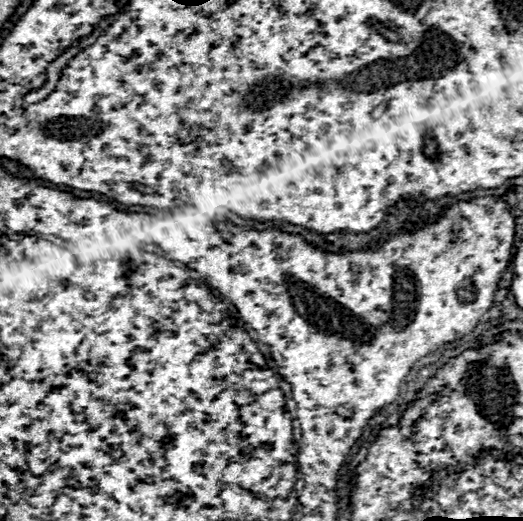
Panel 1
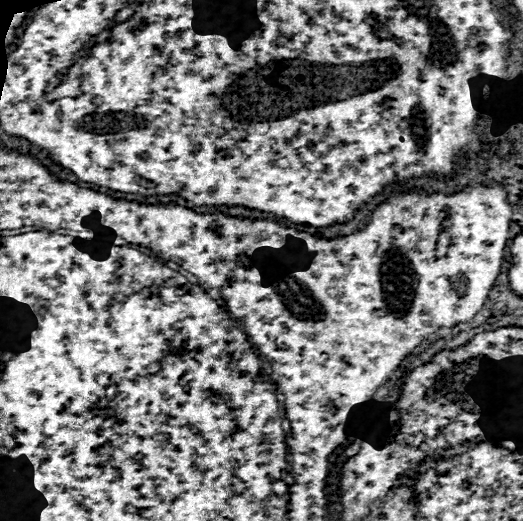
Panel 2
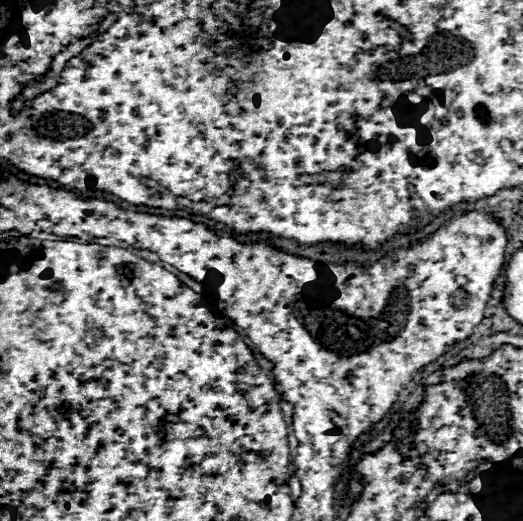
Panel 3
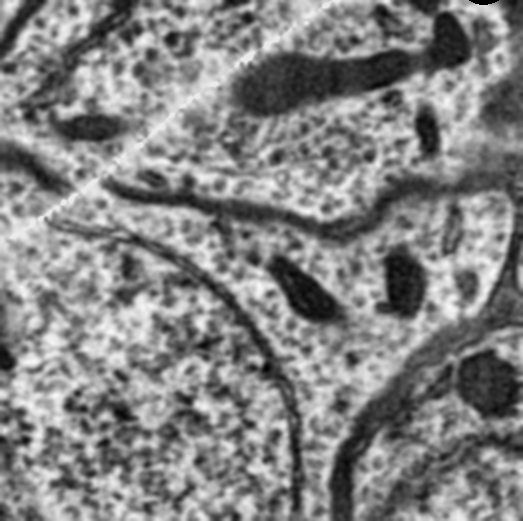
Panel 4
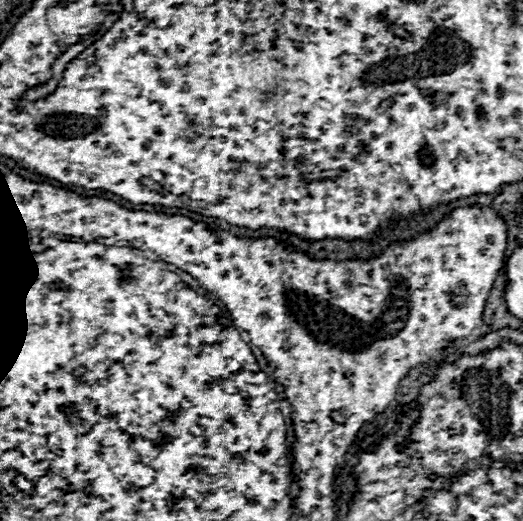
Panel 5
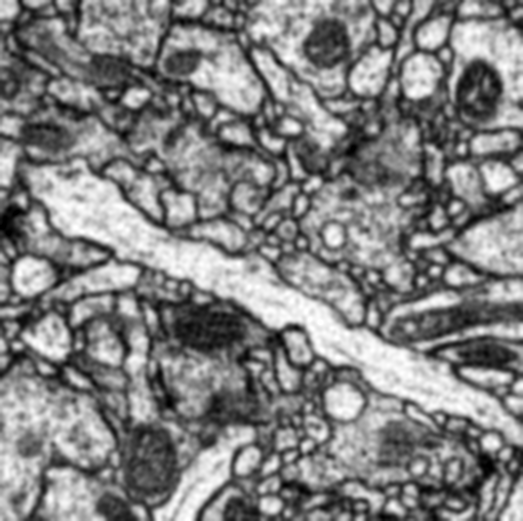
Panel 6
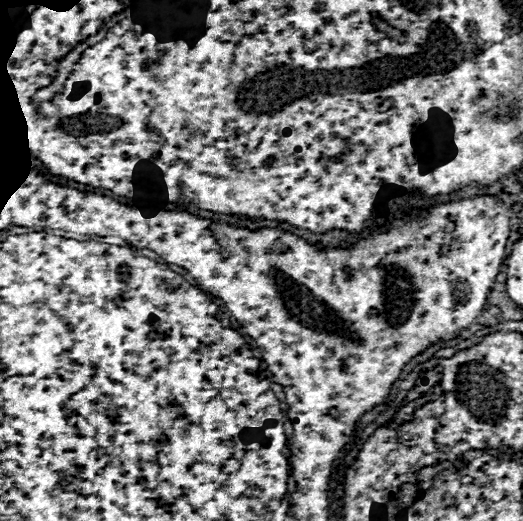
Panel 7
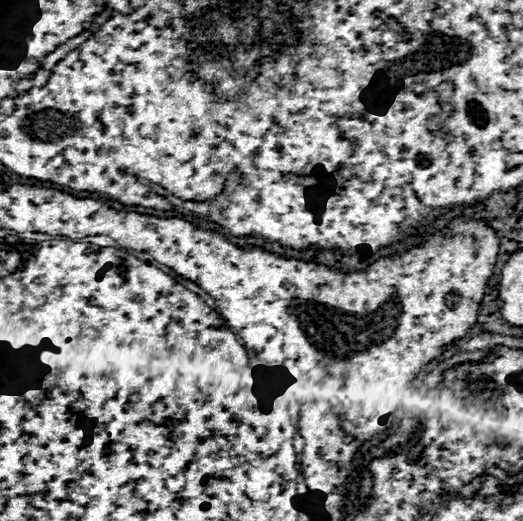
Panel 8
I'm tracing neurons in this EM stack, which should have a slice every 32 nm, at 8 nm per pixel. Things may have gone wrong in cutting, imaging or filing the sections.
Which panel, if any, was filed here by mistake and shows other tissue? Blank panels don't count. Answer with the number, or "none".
6

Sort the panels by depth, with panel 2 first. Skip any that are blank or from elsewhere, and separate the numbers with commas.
2, 4, 7, 1, 5, 3, 8

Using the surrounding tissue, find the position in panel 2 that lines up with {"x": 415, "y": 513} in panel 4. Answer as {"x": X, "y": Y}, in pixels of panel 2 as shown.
{"x": 408, "y": 518}

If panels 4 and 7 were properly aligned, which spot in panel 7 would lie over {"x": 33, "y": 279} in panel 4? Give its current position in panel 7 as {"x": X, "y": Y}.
{"x": 26, "y": 284}

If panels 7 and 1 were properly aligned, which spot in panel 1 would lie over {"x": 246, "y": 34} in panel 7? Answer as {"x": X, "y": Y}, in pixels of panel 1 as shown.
{"x": 239, "y": 37}

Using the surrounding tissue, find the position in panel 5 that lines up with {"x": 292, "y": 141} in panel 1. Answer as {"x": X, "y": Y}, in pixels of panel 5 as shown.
{"x": 298, "y": 137}

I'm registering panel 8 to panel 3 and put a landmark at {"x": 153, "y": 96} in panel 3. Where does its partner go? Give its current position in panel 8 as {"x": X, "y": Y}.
{"x": 147, "y": 95}

